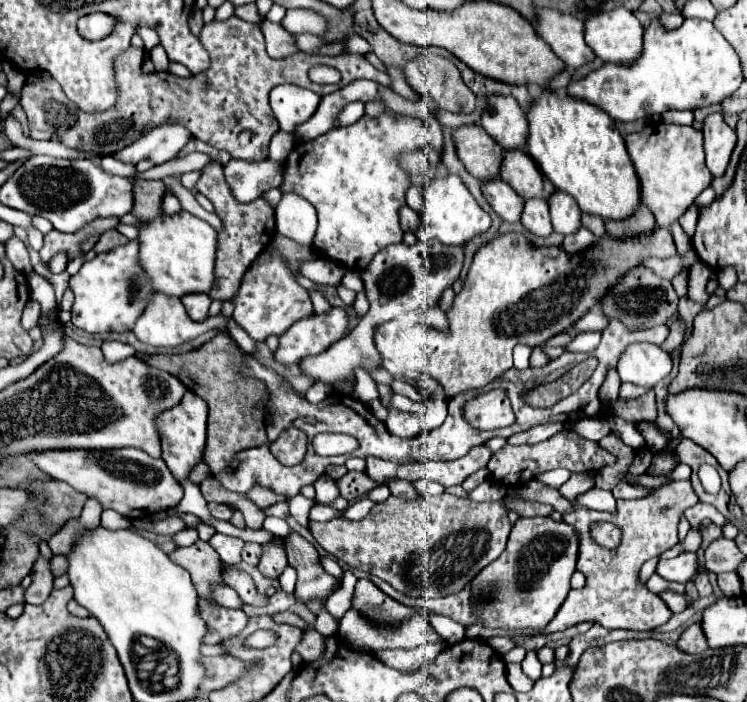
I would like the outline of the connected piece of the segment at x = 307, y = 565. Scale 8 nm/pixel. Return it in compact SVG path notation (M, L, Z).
M290 533L290 537L284 539L284 549L288 555L288 563L298 571L294 595L302 603L314 597L326 601L328 595L336 589L338 581L322 569L318 551L298 533Z

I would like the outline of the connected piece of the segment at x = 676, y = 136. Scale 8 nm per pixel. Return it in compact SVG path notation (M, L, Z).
M656 123L646 125L638 133L630 133L626 137L626 149L632 159L632 165L636 169L638 181L640 181L640 201L646 205L658 223L658 227L670 227L670 223L678 221L678 217L694 203L694 197L706 189L712 181L712 173L708 171L704 163L704 149L702 149L702 133L694 127L682 127L682 125L668 125L668 123Z

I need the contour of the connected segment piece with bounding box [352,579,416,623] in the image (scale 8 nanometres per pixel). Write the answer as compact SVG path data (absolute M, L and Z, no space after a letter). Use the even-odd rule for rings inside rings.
M360 579L356 583L352 607L360 609L360 613L364 617L368 617L370 621L376 621L376 623L398 623L416 613L414 609L390 599L368 579Z

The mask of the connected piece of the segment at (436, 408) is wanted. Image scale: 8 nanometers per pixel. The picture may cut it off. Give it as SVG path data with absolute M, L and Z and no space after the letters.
M440 389L432 396L426 397L424 395L424 401L426 403L426 415L422 419L422 429L434 429L434 427L440 427L446 419L448 411L448 399Z

